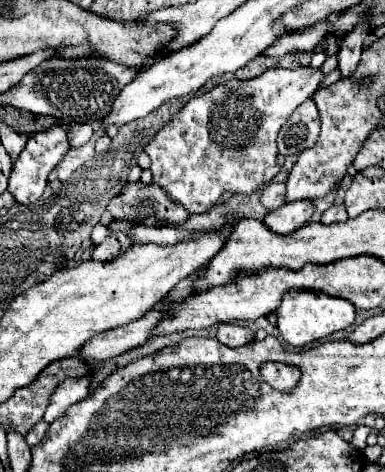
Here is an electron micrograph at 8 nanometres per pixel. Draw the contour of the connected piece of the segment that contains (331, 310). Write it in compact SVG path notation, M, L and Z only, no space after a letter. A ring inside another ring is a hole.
M288 292L282 296L282 302L276 310L280 336L290 346L306 346L320 338L326 338L338 330L344 330L354 324L354 306L348 300L324 296L318 292Z

